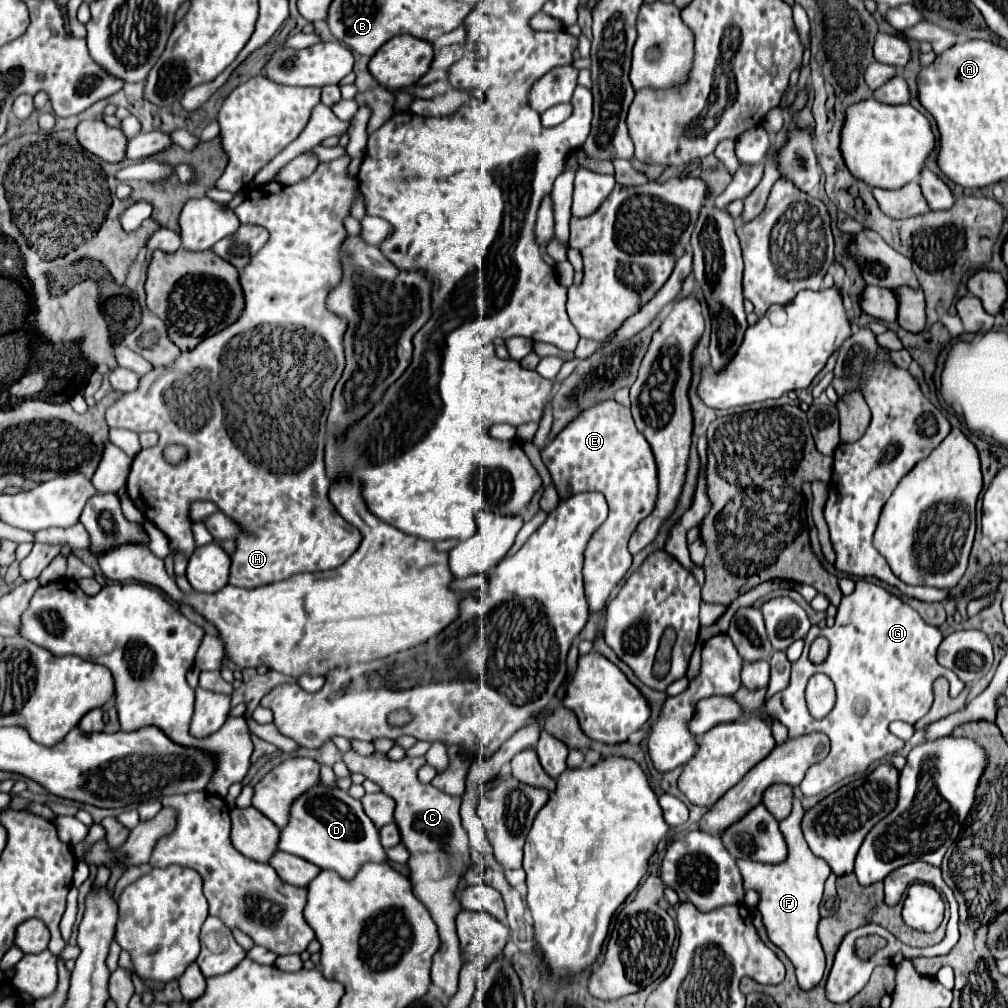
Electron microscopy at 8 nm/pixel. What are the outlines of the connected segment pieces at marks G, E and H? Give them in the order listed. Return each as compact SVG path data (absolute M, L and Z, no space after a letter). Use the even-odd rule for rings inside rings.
M857 579L855 591L841 599L833 627L809 629L803 655L793 663L789 687L767 701L767 713L775 715L789 729L789 737L823 731L831 739L829 755L823 763L813 765L801 781L803 795L817 795L849 775L865 773L871 763L899 751L903 741L889 733L889 723L895 719L917 723L931 709L933 681L937 677L949 681L949 697L961 693L965 683L935 659L941 639L941 631L927 625L913 607L863 579ZM817 635L827 637L831 643L829 657L821 665L811 663L807 657L807 649ZM815 673L825 673L837 691L835 707L823 719L815 719L805 705L805 687Z
M609 399L597 403L585 415L579 415L561 435L557 435L543 451L541 459L547 465L559 497L581 491L599 491L609 505L609 517L589 541L585 551L585 595L591 611L605 607L611 589L623 579L631 567L627 543L639 521L655 509L657 501L657 465L647 439L637 431L631 411Z
M343 155L331 163L323 163L315 169L315 173L291 187L281 187L277 185L261 185L255 191L257 193L249 193L249 197L245 197L245 201L235 209L235 215L239 217L241 223L251 223L251 225L261 225L269 231L269 241L265 243L265 247L239 271L239 283L243 287L243 295L245 295L245 309L239 315L239 319L235 323L231 323L229 327L225 327L223 331L205 337L195 349L181 353L171 365L167 367L155 367L153 371L145 373L139 381L139 387L133 393L123 393L105 413L107 417L107 425L109 427L121 427L121 429L129 429L135 433L141 431L155 431L159 433L159 443L151 449L143 449L141 453L137 453L137 457L133 459L131 465L131 475L127 481L127 493L131 497L131 501L139 507L139 511L153 521L167 537L169 543L175 551L185 553L187 557L193 553L193 533L191 533L191 519L189 519L189 505L191 501L197 499L207 499L213 501L219 511L223 511L225 515L237 515L237 525L241 525L243 533L237 539L237 547L235 547L235 555L233 555L233 563L231 563L231 585L237 587L245 587L245 589L253 589L253 587L261 587L265 583L273 583L273 581L281 581L287 579L295 573L315 573L315 571L327 571L327 569L335 569L339 565L343 565L359 547L361 543L361 533L357 529L353 529L347 521L343 521L329 497L329 483L327 483L327 475L325 475L325 463L323 463L323 447L325 447L325 421L327 421L327 413L329 413L329 403L331 403L331 393L335 383L339 381L343 367L345 367L345 355L343 355L343 347L341 347L341 335L345 333L345 321L337 319L337 315L333 315L331 311L327 311L325 307L325 299L329 295L329 291L333 287L337 287L339 279L341 279L341 267L339 267L339 255L341 255L341 243L347 237L347 231L343 227L343 219L349 215L349 207L357 197L357 179L347 175L347 165L349 165L349 157ZM231 435L243 435L243 451L237 451L237 445L233 443ZM171 443L179 443L185 445L189 449L189 457L179 463L179 465L169 465L163 459L163 449Z

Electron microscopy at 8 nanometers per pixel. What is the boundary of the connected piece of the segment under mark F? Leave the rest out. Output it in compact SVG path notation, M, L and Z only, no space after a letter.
M795 789L793 809L789 817L779 821L779 829L783 833L785 843L793 843L787 847L787 859L777 865L753 863L749 859L737 859L737 867L743 877L743 887L759 893L757 909L761 913L763 925L767 929L767 937L775 943L793 963L799 987L813 989L823 973L825 973L825 953L817 939L817 923L819 923L819 903L823 895L823 883L829 877L829 865L823 859L811 855L809 845L801 833L801 815L803 807L799 801L799 791Z

